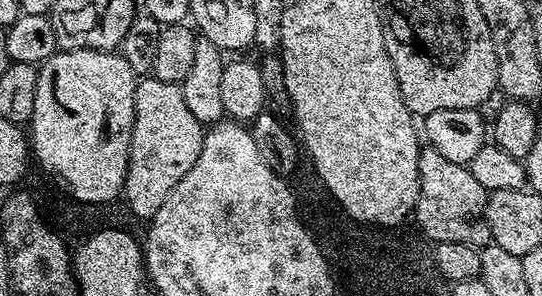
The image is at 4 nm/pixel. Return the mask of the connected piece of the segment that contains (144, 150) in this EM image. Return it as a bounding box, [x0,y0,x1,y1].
[122,77,204,221]

